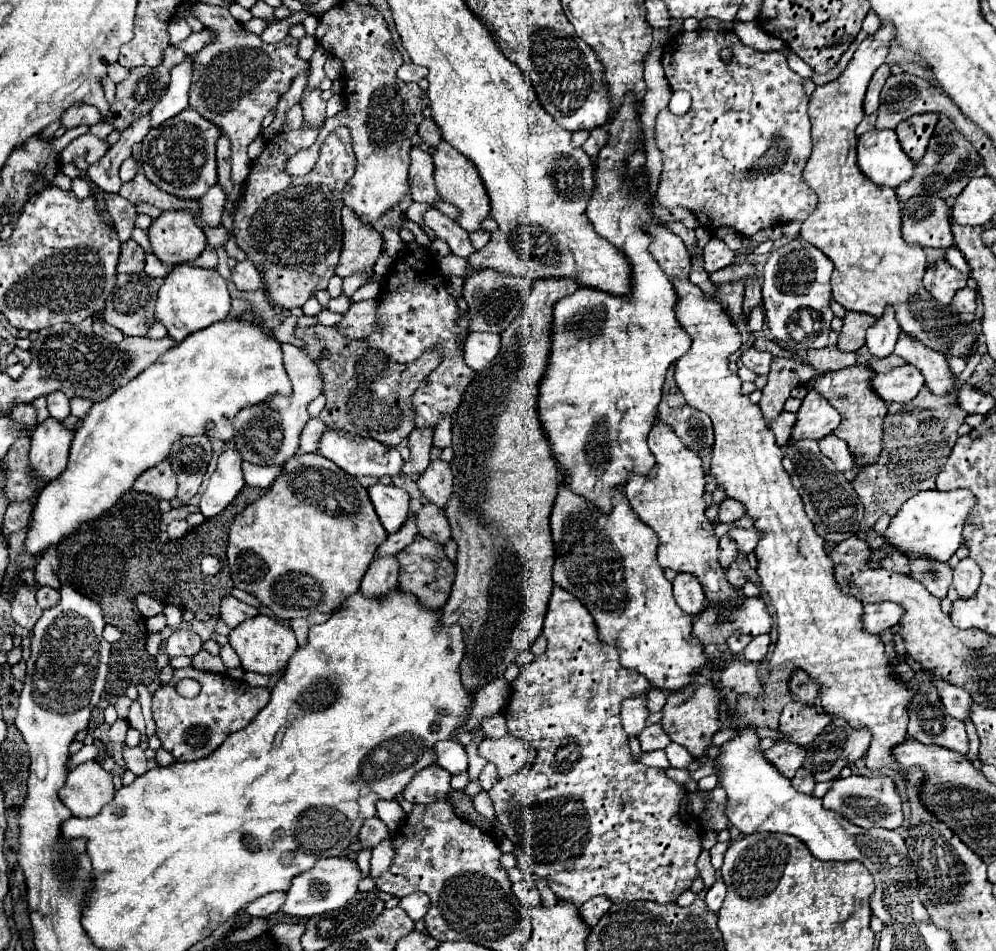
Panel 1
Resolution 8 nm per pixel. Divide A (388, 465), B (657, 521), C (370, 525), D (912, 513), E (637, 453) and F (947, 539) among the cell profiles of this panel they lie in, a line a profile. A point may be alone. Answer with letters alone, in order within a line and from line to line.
A
B
C
D F
E

